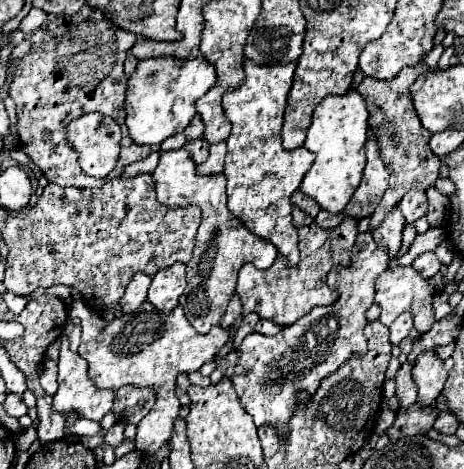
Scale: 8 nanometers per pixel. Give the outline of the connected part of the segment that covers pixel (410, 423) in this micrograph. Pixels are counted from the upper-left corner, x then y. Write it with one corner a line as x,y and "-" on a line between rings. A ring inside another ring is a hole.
415,404
407,410
399,410
395,422
391,428
385,430
391,442
395,442
401,436
415,436
419,432
427,432
433,426
433,420
437,418
437,408
417,408

